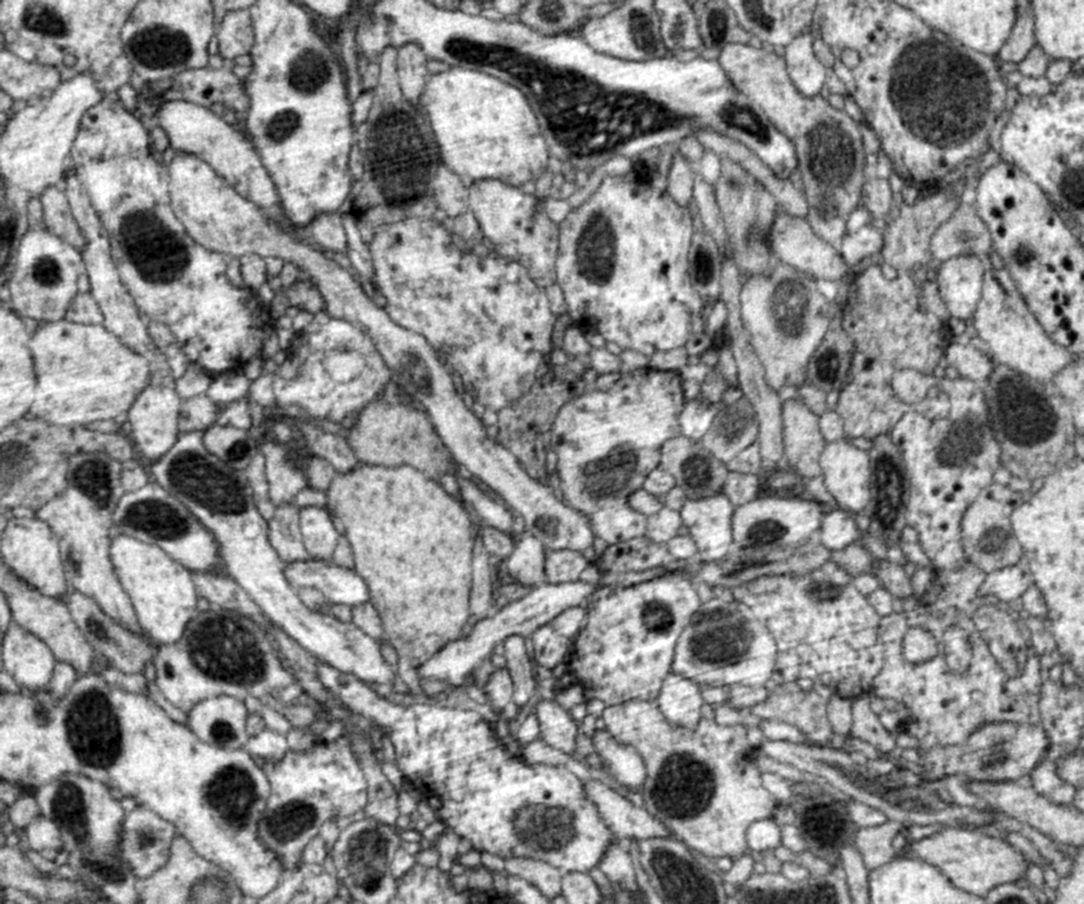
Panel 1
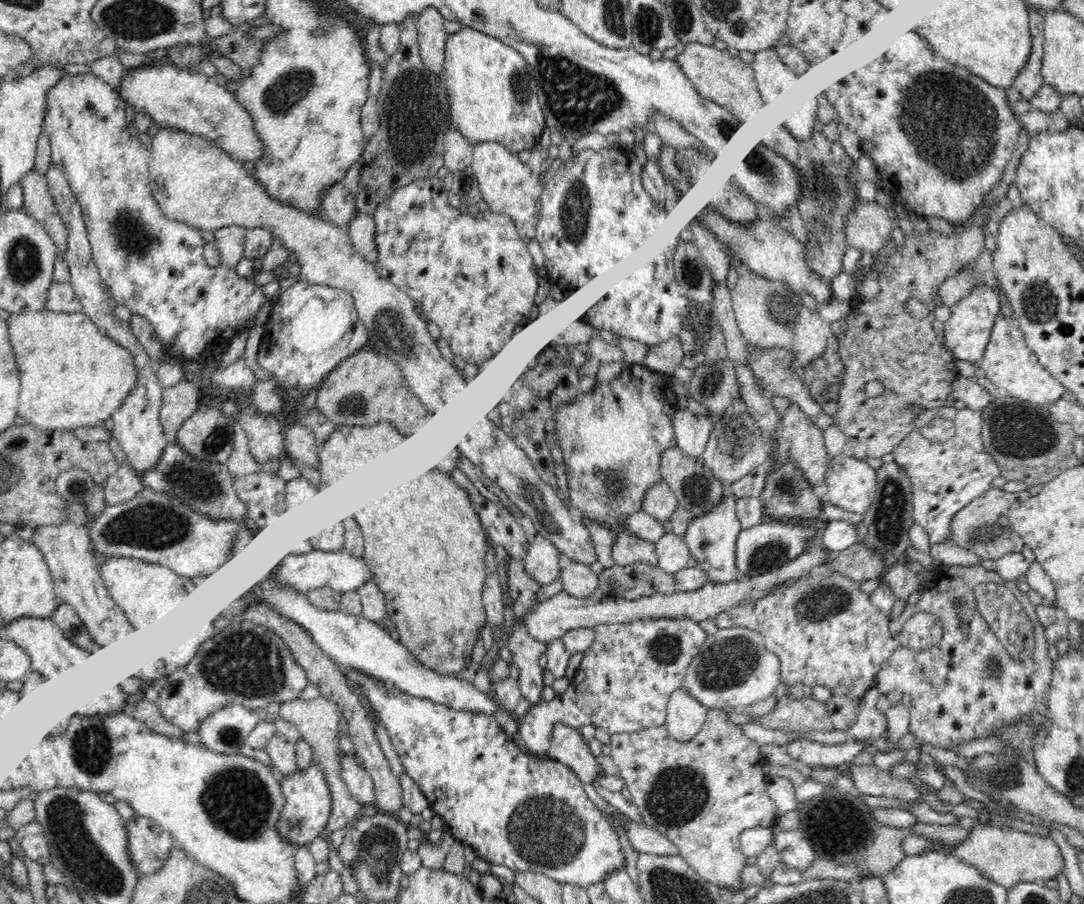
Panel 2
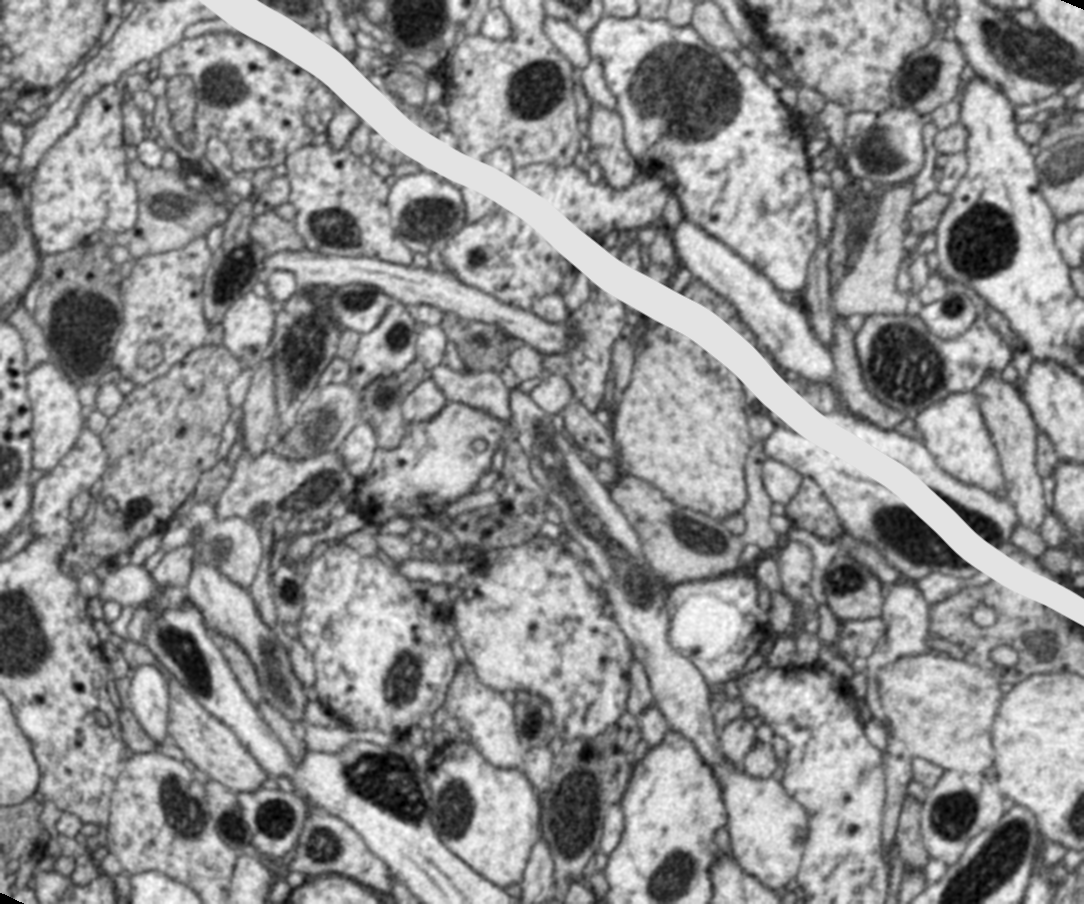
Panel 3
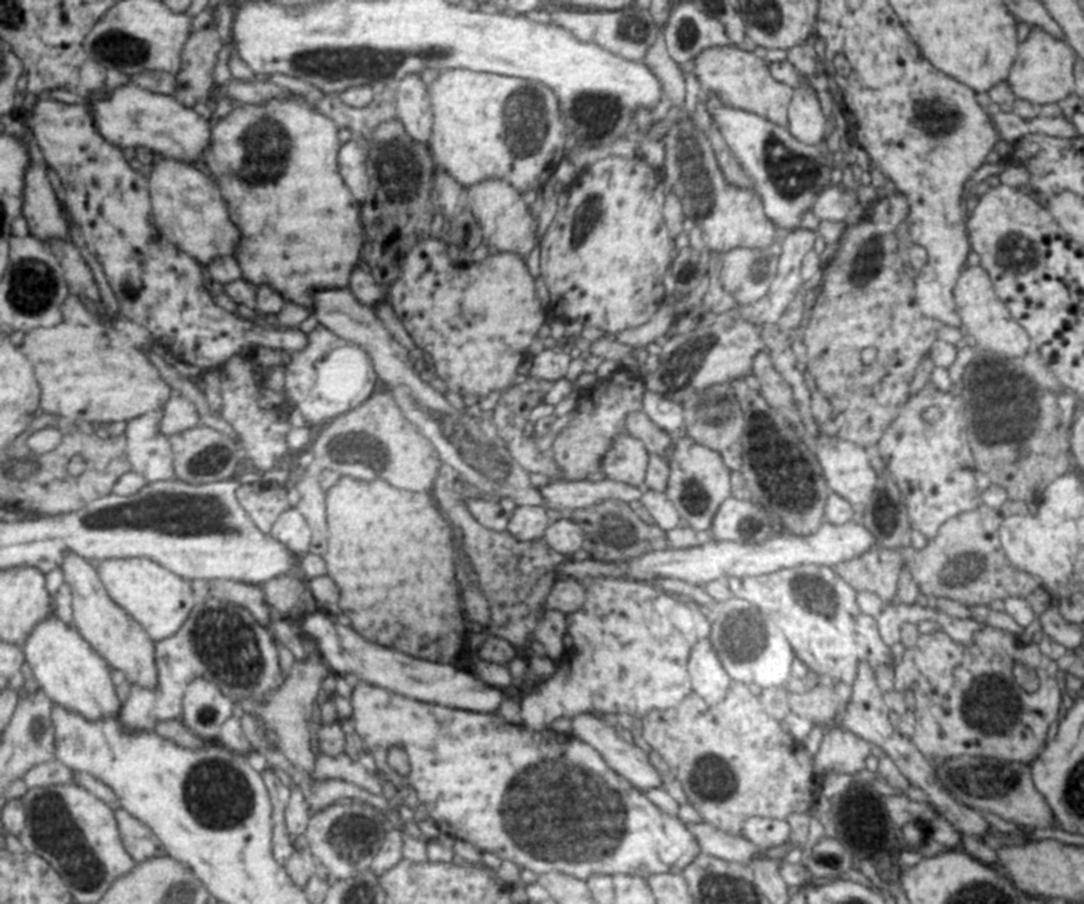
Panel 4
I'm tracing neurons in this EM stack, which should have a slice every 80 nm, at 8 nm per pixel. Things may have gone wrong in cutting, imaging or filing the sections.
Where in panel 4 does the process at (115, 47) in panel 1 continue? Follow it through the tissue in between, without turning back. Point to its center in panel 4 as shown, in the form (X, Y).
(46, 23)

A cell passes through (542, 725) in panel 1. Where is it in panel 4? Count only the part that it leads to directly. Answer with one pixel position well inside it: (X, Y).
(623, 756)

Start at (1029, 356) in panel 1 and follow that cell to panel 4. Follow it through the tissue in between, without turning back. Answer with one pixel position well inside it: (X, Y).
(985, 316)

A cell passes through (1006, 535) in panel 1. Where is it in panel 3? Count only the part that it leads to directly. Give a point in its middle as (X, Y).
(170, 216)

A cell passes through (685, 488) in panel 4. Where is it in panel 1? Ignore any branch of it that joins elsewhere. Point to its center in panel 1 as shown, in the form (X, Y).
(709, 517)

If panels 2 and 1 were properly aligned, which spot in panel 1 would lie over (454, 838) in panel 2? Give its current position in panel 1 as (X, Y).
(444, 837)

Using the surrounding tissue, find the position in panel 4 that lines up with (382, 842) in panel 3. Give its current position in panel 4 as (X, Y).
(592, 56)

